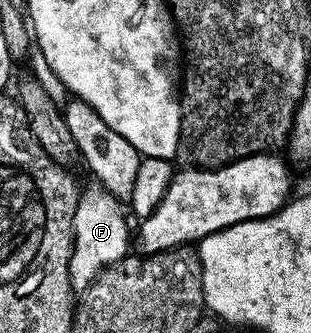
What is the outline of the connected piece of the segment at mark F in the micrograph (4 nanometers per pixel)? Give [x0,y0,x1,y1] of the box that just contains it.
[69,183,130,290]

